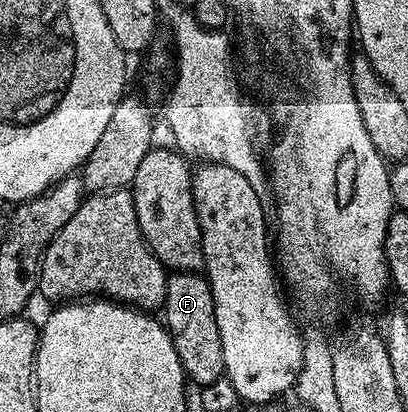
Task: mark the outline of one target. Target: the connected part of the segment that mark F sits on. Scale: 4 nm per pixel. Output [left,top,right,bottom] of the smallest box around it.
[161,272,225,386]

